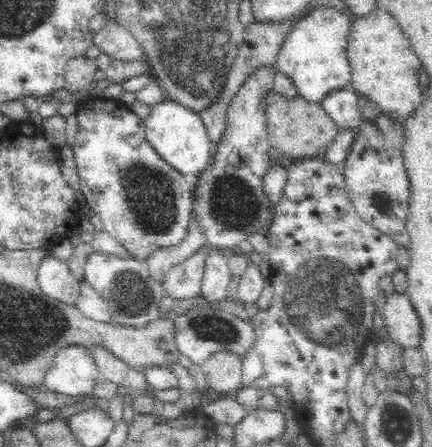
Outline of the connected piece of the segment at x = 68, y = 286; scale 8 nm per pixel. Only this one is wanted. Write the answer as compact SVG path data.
M52 255L38 267L38 282L44 293L68 305L75 305L80 295L80 279L76 278L67 262Z

